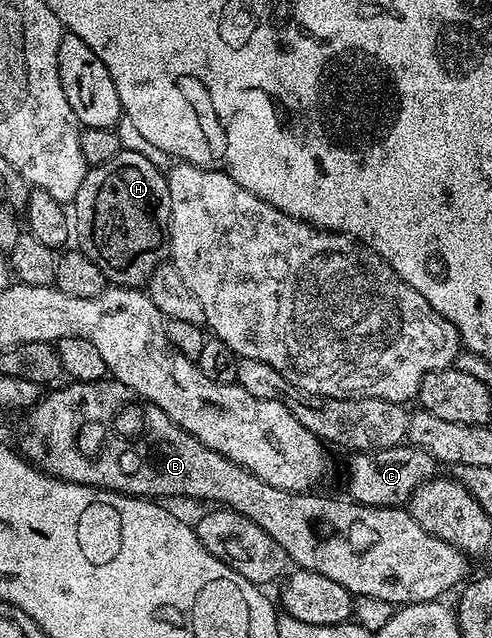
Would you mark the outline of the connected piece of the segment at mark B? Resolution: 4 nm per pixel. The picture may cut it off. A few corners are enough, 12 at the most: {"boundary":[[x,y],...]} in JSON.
{"boundary":[[113,378],[47,391],[17,451],[73,484],[191,496],[390,606],[466,553],[405,507],[273,488]]}

